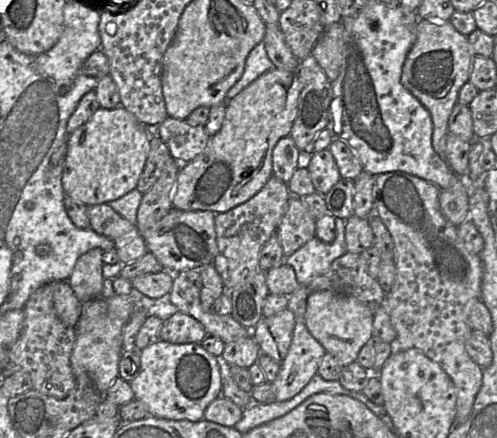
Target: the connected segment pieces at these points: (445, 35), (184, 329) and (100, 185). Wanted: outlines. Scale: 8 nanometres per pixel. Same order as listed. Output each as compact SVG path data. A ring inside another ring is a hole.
M418 20L416 40L404 61L401 82L430 112L432 146L444 160L449 117L458 103L461 87L468 82L475 55L467 36L459 33L449 21Z
M178 311L164 320L160 340L172 344L201 343L207 335L199 321Z
M122 106L113 109L99 107L92 117L67 135L67 153L62 174L64 193L86 206L105 204L117 200L137 187L150 150L147 128Z

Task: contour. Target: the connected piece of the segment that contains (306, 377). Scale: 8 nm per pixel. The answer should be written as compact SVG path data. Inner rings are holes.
M304 320L295 323L288 353L280 364L276 379L271 383L275 402L293 398L317 374L326 351L311 335Z

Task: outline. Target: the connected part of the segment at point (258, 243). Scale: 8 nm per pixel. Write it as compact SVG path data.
M272 175L265 186L248 201L215 215L217 254L213 265L226 291L240 286L244 280L251 280L257 273L261 249L275 234L291 196L287 184Z

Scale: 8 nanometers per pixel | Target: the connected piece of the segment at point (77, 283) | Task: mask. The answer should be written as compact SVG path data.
M93 248L82 254L67 280L81 303L101 297L104 277L102 255L104 250Z

